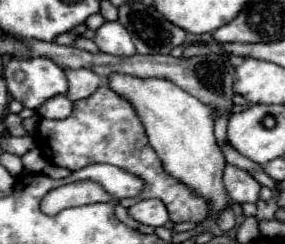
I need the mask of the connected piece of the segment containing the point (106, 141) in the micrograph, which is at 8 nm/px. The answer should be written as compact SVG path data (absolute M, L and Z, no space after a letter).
M101 86L97 90L97 94L85 98L81 102L75 102L73 114L69 118L39 120L35 140L37 140L37 148L41 150L41 154L51 164L67 168L71 172L81 170L93 162L101 162L101 164L113 164L129 174L135 174L137 178L143 178L145 188L141 190L139 196L119 200L119 204L125 208L129 208L133 202L139 202L145 198L159 198L165 204L171 222L199 224L209 214L209 208L201 198L193 196L189 192L189 188L185 188L181 182L177 182L163 170L157 154L149 146L145 126L137 114L137 110L133 108L133 104L127 98L119 96L109 86Z

